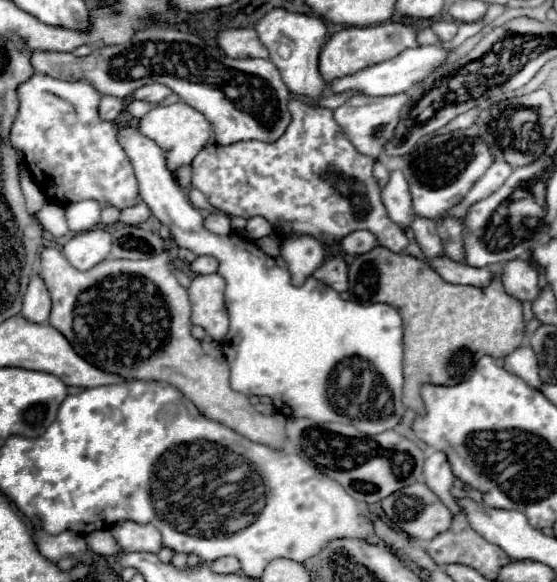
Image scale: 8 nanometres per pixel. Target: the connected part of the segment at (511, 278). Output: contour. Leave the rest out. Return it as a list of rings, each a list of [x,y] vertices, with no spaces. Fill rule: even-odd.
[[[525,259],[507,261],[501,269],[501,281],[509,295],[519,301],[535,301],[539,295],[537,287],[537,265]]]

